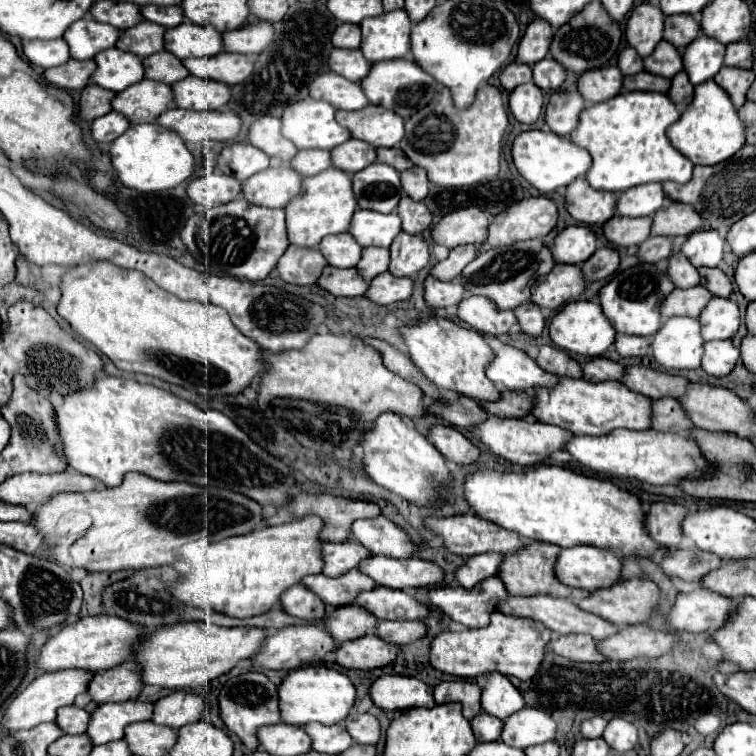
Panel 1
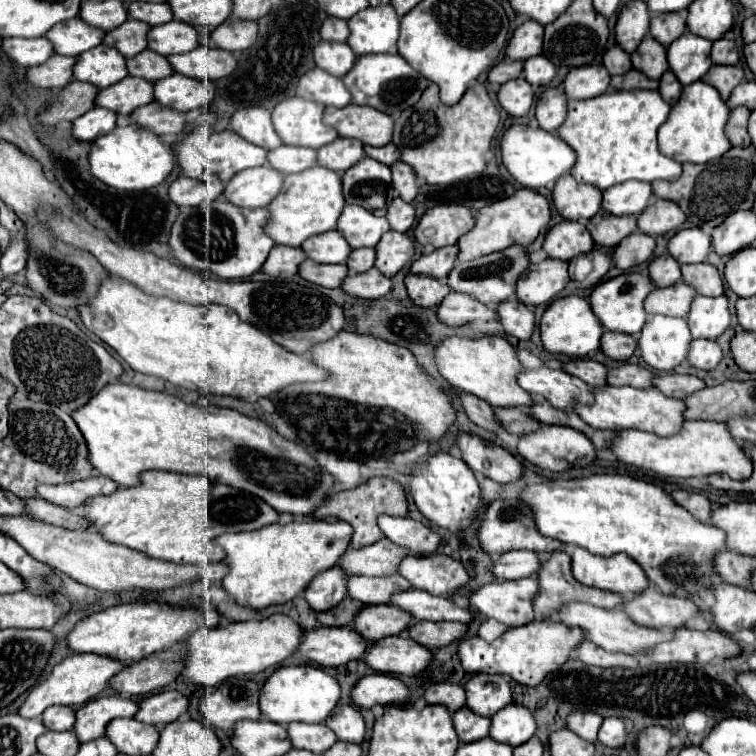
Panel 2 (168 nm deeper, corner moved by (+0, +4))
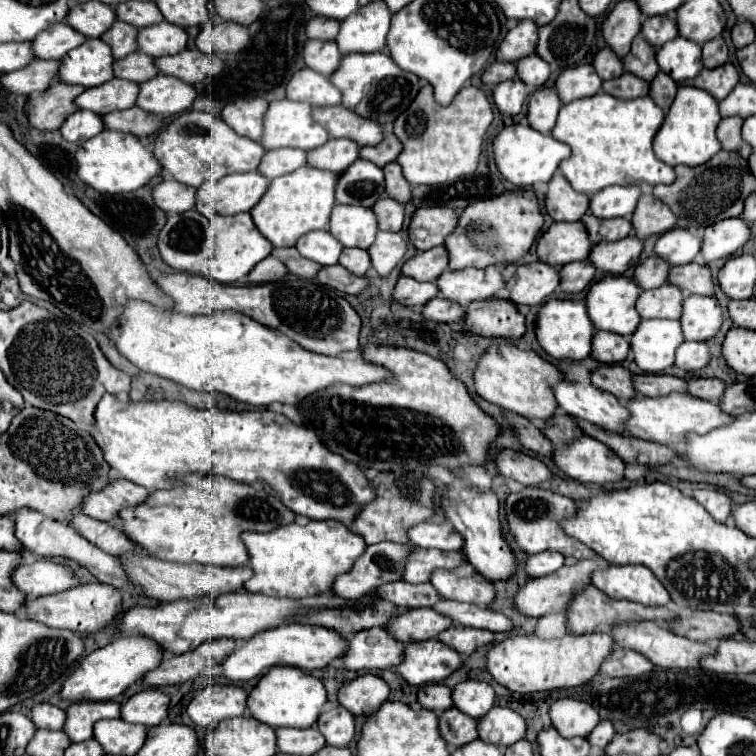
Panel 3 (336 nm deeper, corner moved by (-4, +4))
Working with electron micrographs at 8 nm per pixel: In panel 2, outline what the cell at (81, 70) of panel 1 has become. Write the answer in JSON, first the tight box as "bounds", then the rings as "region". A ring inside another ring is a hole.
{"bounds":[26,55,76,89],"region":[[[52,55],[46,63],[30,67],[26,71],[26,83],[40,87],[40,89],[62,89],[66,83],[72,81],[72,67],[76,59],[74,57],[62,57]]]}

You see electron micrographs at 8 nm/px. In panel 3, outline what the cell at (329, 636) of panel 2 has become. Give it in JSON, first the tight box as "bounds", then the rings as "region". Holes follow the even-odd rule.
{"bounds":[340,627,402,671],"region":[[[382,627],[358,631],[348,639],[346,655],[340,661],[352,671],[372,671],[396,667],[402,659],[402,643],[392,639]]]}

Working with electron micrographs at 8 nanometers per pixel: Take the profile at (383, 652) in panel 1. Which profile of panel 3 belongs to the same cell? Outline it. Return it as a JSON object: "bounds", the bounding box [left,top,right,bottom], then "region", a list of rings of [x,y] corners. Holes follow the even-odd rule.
{"bounds":[394,639,462,685],"region":[[[428,639],[404,645],[402,661],[394,667],[410,685],[428,685],[446,679],[462,663],[460,653],[448,645]]]}

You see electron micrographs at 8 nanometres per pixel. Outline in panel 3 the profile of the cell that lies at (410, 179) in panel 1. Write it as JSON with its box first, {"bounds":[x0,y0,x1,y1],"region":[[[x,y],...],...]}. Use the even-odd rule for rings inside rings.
{"bounds":[384,161,412,203],"region":[[[396,161],[394,163],[388,163],[384,167],[384,175],[386,175],[386,193],[392,199],[398,199],[400,203],[408,203],[410,197],[412,197],[412,187],[404,179],[400,163],[396,163]]]}

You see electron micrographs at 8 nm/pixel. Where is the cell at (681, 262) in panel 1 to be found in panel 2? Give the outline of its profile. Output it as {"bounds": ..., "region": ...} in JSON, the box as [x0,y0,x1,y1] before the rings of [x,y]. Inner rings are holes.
{"bounds":[648,255,682,289],"region":[[[670,255],[654,257],[648,263],[648,275],[650,275],[650,279],[654,281],[654,285],[658,289],[660,287],[670,287],[670,285],[674,285],[674,283],[678,283],[682,279],[680,263],[676,259],[672,259]]]}

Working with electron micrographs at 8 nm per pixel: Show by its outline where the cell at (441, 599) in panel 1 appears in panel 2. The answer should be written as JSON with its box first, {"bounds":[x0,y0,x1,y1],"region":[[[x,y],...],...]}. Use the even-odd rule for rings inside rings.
{"bounds":[472,577,540,627],"region":[[[536,577],[518,581],[494,581],[472,593],[472,611],[486,619],[498,619],[506,625],[518,627],[534,621],[532,601],[540,585]]]}

